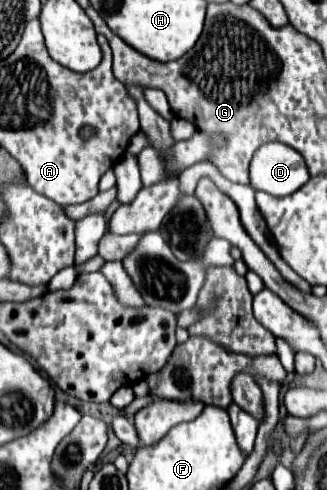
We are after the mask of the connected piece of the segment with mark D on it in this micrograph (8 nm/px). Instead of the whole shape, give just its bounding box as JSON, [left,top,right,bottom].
[250,143,310,197]

